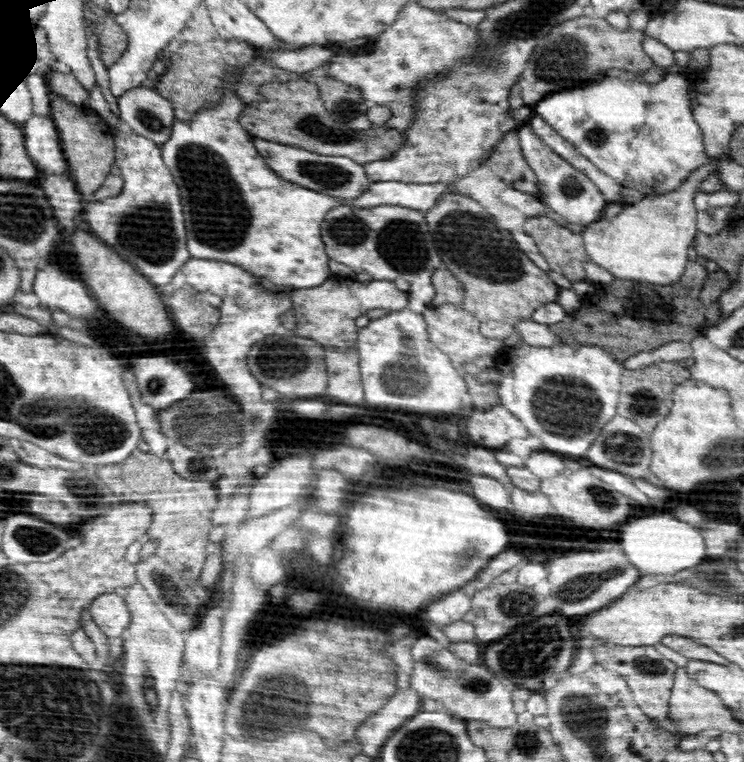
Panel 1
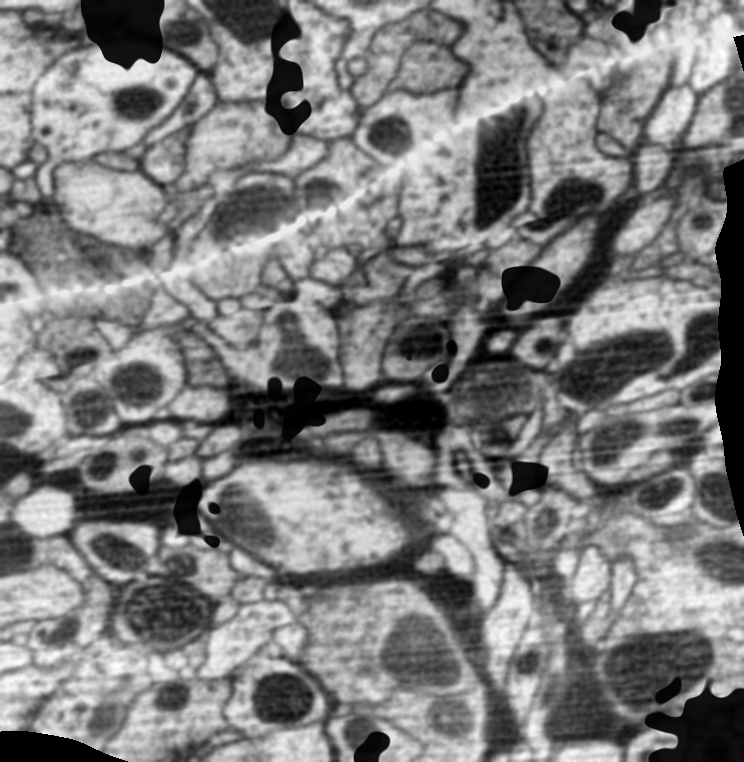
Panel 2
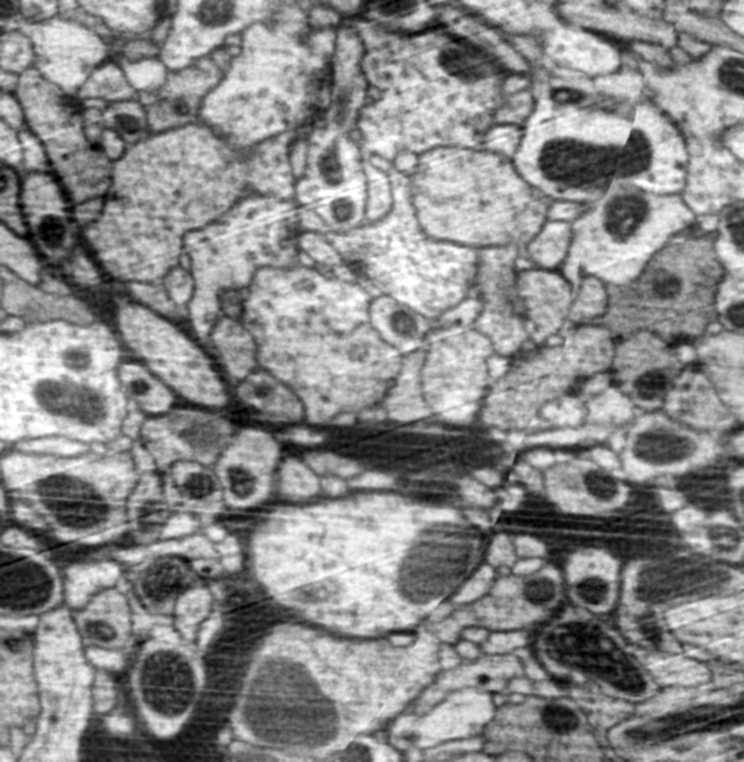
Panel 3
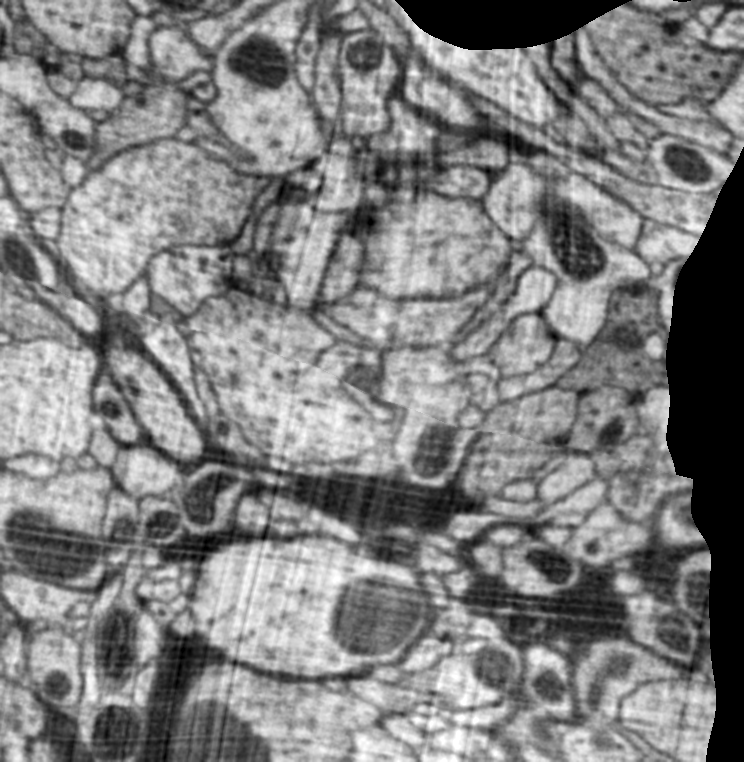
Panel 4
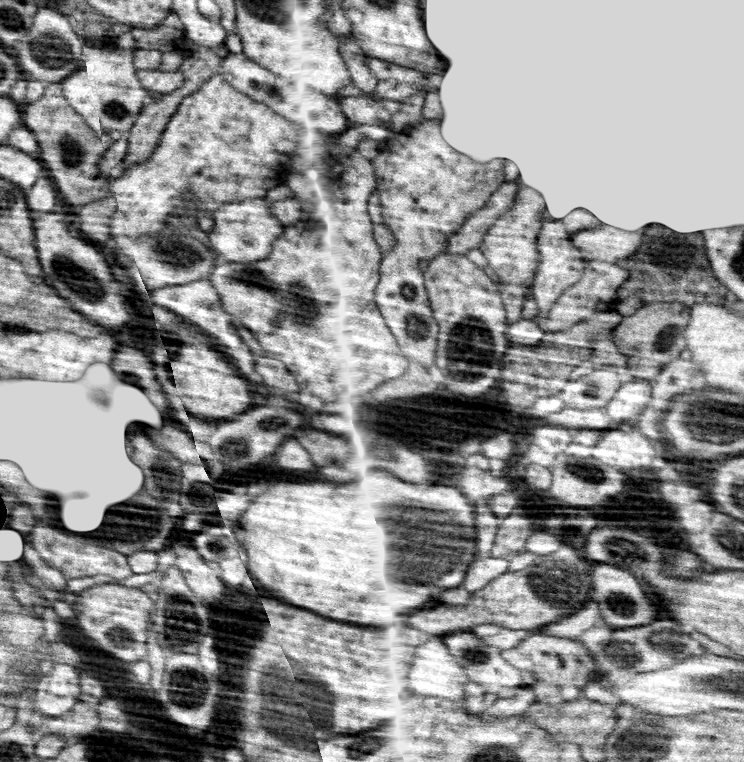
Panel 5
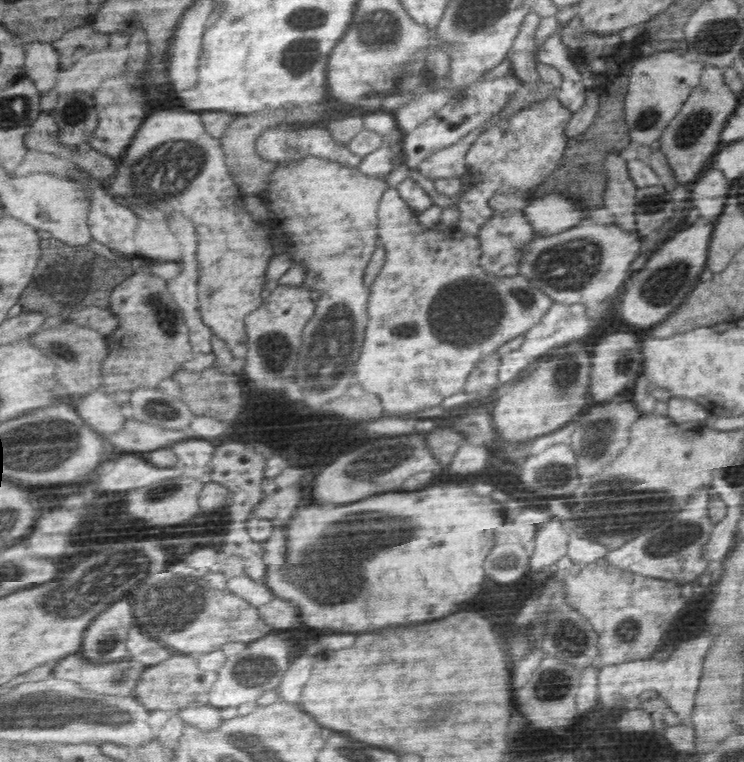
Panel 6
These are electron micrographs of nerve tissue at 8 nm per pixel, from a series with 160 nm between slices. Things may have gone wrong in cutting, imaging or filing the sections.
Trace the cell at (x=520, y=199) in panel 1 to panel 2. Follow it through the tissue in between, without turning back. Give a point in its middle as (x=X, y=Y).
(x=303, y=152)

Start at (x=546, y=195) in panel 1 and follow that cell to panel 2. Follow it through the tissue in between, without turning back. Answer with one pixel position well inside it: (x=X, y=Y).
(x=163, y=163)

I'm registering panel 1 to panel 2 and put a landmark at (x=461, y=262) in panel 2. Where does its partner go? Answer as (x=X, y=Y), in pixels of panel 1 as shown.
(x=234, y=292)

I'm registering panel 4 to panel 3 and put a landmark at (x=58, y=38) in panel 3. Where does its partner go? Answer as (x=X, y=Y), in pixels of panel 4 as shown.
(x=12, y=51)

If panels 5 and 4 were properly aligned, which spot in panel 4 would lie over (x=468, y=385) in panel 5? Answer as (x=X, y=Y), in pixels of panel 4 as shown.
(x=433, y=471)

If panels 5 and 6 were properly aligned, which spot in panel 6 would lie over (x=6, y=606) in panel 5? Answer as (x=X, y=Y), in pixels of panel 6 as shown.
(x=736, y=599)

